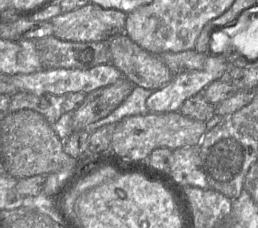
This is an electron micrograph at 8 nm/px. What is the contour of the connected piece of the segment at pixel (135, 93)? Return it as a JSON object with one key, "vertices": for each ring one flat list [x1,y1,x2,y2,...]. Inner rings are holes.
{"vertices":[[135,86,131,94,114,111,105,118,89,124,84,130,91,133,108,124,118,123,126,117,147,114,146,101,153,91,155,90]]}

